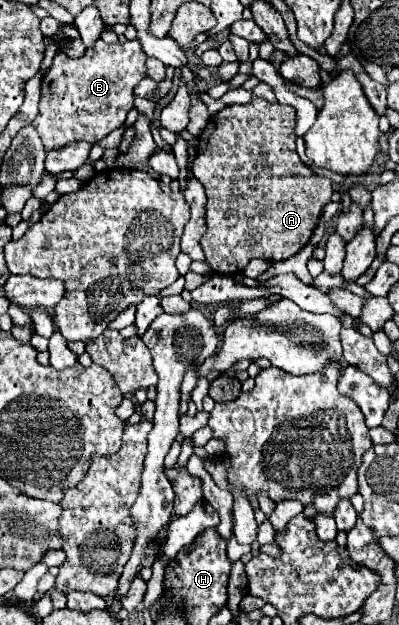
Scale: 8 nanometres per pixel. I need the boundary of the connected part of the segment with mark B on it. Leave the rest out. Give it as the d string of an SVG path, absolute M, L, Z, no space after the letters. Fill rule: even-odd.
M99 39L79 59L57 53L51 69L43 77L39 115L33 121L45 153L57 151L73 141L97 143L111 131L123 127L127 113L133 107L133 89L145 79L145 61L147 55L139 39L127 39L125 43L105 43Z

